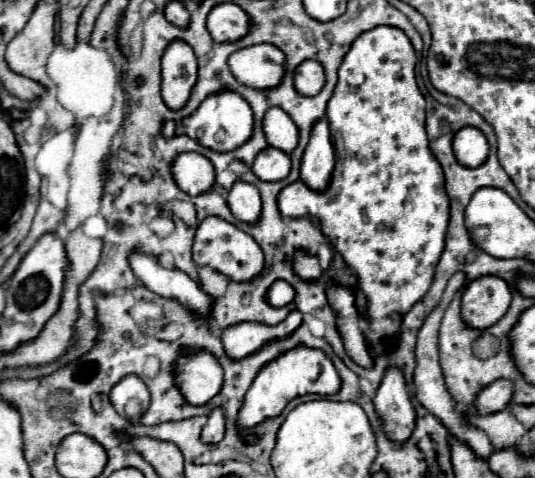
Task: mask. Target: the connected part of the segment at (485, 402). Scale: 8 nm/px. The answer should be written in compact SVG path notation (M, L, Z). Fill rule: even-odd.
M497 379L489 387L485 387L477 397L479 413L493 413L507 407L513 395L513 381L511 379Z

